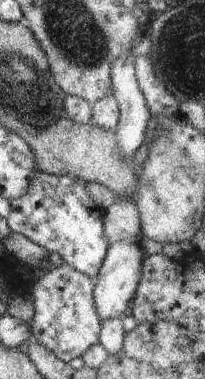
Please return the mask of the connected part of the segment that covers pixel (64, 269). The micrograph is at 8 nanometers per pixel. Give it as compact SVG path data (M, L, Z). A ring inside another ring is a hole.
M65 262L59 267L46 270L37 279L35 289L30 291L35 307L31 321L32 335L36 338L36 343L44 345L63 363L84 355L92 345L98 343L102 321L94 309L94 284L93 279Z

